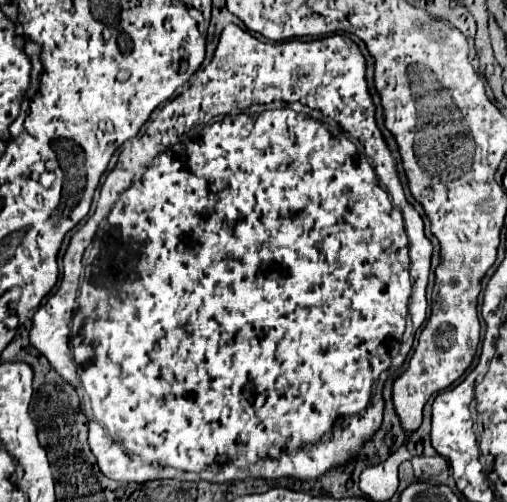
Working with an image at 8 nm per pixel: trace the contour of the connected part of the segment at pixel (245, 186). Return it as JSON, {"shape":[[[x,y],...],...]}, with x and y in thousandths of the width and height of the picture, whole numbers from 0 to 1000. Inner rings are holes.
{"shape":[[[448,48],[448,52],[444,52],[444,56],[440,56],[440,64],[436,64],[436,72],[432,72],[432,88],[428,88],[428,100],[424,100],[424,108],[420,108],[420,116],[416,116],[416,124],[412,124],[412,127],[408,127],[408,131],[404,131],[404,135],[396,135],[396,139],[393,139],[393,143],[389,143],[389,147],[385,147],[385,151],[381,151],[381,159],[377,159],[377,163],[373,163],[373,173],[371,173],[371,175],[369,175],[369,177],[367,177],[367,179],[363,179],[363,181],[361,181],[361,185],[359,185],[359,187],[357,187],[357,189],[355,189],[355,191],[351,191],[351,193],[347,193],[347,195],[345,195],[345,197],[341,197],[341,199],[337,199],[337,201],[333,201],[333,203],[331,203],[331,205],[329,205],[329,207],[327,207],[327,209],[325,209],[325,211],[323,211],[323,213],[321,213],[321,215],[320,215],[320,219],[318,219],[318,221],[316,221],[316,229],[314,229],[314,231],[312,231],[312,235],[310,235],[310,237],[306,237],[306,239],[304,239],[304,241],[300,241],[300,243],[298,243],[298,245],[296,245],[296,247],[294,247],[294,251],[292,251],[292,253],[290,253],[290,257],[288,257],[288,263],[286,263],[286,265],[284,265],[284,267],[282,267],[282,269],[280,269],[280,271],[278,271],[278,273],[272,273],[272,275],[260,275],[260,277],[256,277],[256,279],[252,279],[252,281],[250,281],[250,283],[247,283],[247,285],[245,285],[245,287],[243,287],[243,289],[241,289],[241,291],[239,291],[239,295],[237,295],[237,299],[235,299],[235,317],[233,317],[233,323],[231,323],[231,327],[229,327],[229,331],[227,331],[227,333],[225,333],[225,337],[223,337],[223,339],[221,339],[221,341],[217,341],[217,343],[213,343],[213,345],[211,345],[211,349],[209,349],[209,357],[207,357],[207,363],[205,363],[205,365],[203,365],[203,371],[199,371],[199,375],[197,375],[197,394],[195,394],[195,402],[193,402],[193,406],[191,406],[191,422],[187,422],[187,430],[179,430],[179,432],[176,432],[176,434],[174,434],[174,436],[172,436],[172,440],[170,440],[170,444],[168,444],[168,446],[166,446],[166,448],[164,448],[164,450],[162,450],[162,452],[160,452],[160,454],[158,454],[158,456],[156,456],[156,458],[152,458],[152,460],[150,460],[150,462],[148,462],[148,470],[142,470],[142,474],[140,474],[140,478],[138,478],[138,486],[136,486],[136,490],[134,490],[134,494],[132,494],[132,498],[130,498],[130,502],[128,502],[128,506],[126,506],[126,510],[124,510],[124,528],[126,528],[126,530],[124,530],[124,534],[126,534],[126,544],[124,544],[124,554],[122,554],[122,558],[120,558],[120,566],[118,566],[118,570],[116,570],[116,574],[114,574],[114,578],[112,578],[112,582],[108,582],[108,590],[97,590],[97,598],[93,598],[93,606],[89,606],[89,610],[81,610],[81,614],[77,614],[77,618],[73,618],[73,622],[69,622],[69,629],[65,629],[65,649],[61,649],[61,661],[57,661],[57,673],[61,673],[61,685],[65,685],[65,689],[69,689],[69,693],[73,693],[73,697],[77,697],[77,701],[81,701],[81,705],[85,705],[85,709],[89,709],[89,713],[93,713],[93,717],[97,717],[97,721],[101,721],[101,729],[105,729],[105,733],[108,733],[108,737],[112,737],[112,741],[116,741],[116,745],[120,745],[120,749],[124,749],[124,753],[128,753],[128,757],[132,757],[132,761],[136,761],[136,765],[140,765],[140,769],[148,769],[148,777],[152,777],[152,781],[156,781],[156,793],[160,793],[160,805],[164,805],[164,809],[160,809],[160,813],[164,813],[164,821],[168,821],[168,825],[172,825],[172,833],[176,833],[176,888],[179,888],[179,896],[183,896],[183,904],[187,904],[187,912],[191,912],[191,924],[195,924],[195,932],[199,932],[199,940],[203,940],[203,944],[207,944],[207,948],[211,948],[211,952],[219,952],[219,956],[235,956],[235,960],[294,960],[294,956],[321,956],[321,952],[357,952],[357,956],[369,956],[369,960],[389,960],[389,956],[412,956],[412,960],[448,960],[448,956],[483,956],[483,952],[554,952],[554,948],[578,948],[578,952],[590,952],[590,956],[613,956],[613,952],[625,952],[625,948],[633,948],[633,944],[637,944],[637,940],[645,940],[645,936],[653,936],[653,932],[657,932],[657,928],[669,928],[669,924],[677,924],[677,920],[684,920],[684,916],[688,916],[688,912],[692,912],[692,908],[700,908],[700,904],[704,904],[704,900],[708,900],[708,896],[712,896],[712,880],[720,880],[720,876],[728,876],[728,873],[732,873],[732,869],[736,869],[736,865],[740,865],[740,861],[744,861],[744,853],[748,853],[748,849],[751,849],[751,837],[755,837],[755,797],[751,797],[751,781],[753,781],[753,773],[755,773],[755,767],[757,767],[757,761],[759,761],[759,759],[753,759],[753,753],[755,753],[755,749],[759,749],[759,753],[763,753],[763,751],[765,751],[765,747],[769,747],[769,745],[773,745],[773,743],[775,743],[775,741],[777,741],[777,739],[779,739],[779,737],[783,737],[783,735],[787,735],[787,733],[789,733],[789,731],[791,731],[791,729],[793,729],[793,727],[795,727],[795,723],[797,723],[797,721],[799,721],[799,717],[801,717],[801,711],[803,711],[803,707],[805,707],[805,703],[807,703],[807,699],[809,699],[809,697],[811,697],[811,685],[807,685],[807,673],[803,673],[803,677],[799,677],[799,685],[795,685],[795,693],[789,693],[789,699],[787,699],[787,689],[791,689],[791,669],[795,669],[795,661],[799,661],[799,637],[803,637],[803,618],[807,618],[807,661],[815,661],[815,663],[813,663],[813,667],[817,667],[817,665],[819,665],[819,657],[822,657],[822,653],[828,653],[828,649],[830,649],[830,645],[834,645],[834,643],[836,643],[836,639],[838,639],[838,618],[842,618],[842,598],[838,598],[838,574],[842,574],[842,568],[844,568],[844,556],[846,556],[846,546],[848,546],[848,530],[850,530],[850,512],[852,512],[852,500],[854,500],[854,490],[850,490],[850,488],[852,488],[852,484],[850,484],[850,480],[848,480],[848,478],[846,478],[846,476],[844,476],[844,474],[842,474],[842,472],[840,472],[840,468],[838,468],[838,464],[836,464],[836,442],[834,442],[834,436],[832,436],[832,432],[830,432],[830,430],[826,430],[826,426],[822,426],[822,422],[819,422],[819,414],[815,414],[815,410],[811,410],[811,418],[807,418],[807,410],[803,410],[803,406],[807,406],[807,402],[803,402],[803,398],[799,398],[799,386],[795,386],[795,371],[791,371],[791,363],[787,363],[787,351],[783,351],[783,335],[779,335],[779,319],[775,319],[775,311],[771,311],[771,303],[767,303],[767,295],[763,295],[763,287],[759,287],[759,279],[755,279],[755,271],[751,271],[751,263],[748,263],[748,255],[744,255],[744,247],[740,247],[740,211],[736,211],[736,199],[732,199],[732,187],[728,187],[728,179],[724,179],[724,159],[720,159],[720,116],[716,116],[716,108],[712,108],[712,104],[708,104],[708,96],[704,96],[704,88],[700,88],[700,84],[696,84],[696,80],[692,80],[692,76],[684,76],[684,72],[680,72],[680,68],[653,68],[653,72],[641,72],[641,76],[625,76],[625,80],[606,80],[606,84],[598,84],[598,80],[566,80],[566,84],[542,84],[542,88],[538,88],[538,84],[515,84],[515,80],[507,80],[507,76],[503,76],[503,72],[495,72],[495,68],[491,68],[491,64],[483,64],[483,60],[475,60],[475,56],[471,56],[471,52],[464,52],[464,48]],[[495,207],[507,207],[507,211],[523,211],[523,215],[550,215],[550,219],[523,219],[523,223],[515,223],[515,227],[507,227],[507,211],[503,211],[503,215],[495,215],[495,219],[487,219],[487,215],[491,215],[491,211],[495,211]],[[574,207],[594,207],[594,211],[598,211],[598,215],[609,215],[609,219],[617,219],[617,223],[625,223],[625,227],[629,227],[629,235],[637,235],[637,243],[633,243],[633,239],[621,239],[621,235],[613,235],[613,231],[606,231],[606,227],[598,227],[598,223],[582,223],[582,219],[574,219],[574,215],[562,215],[562,211],[574,211]],[[432,227],[464,227],[464,231],[440,231],[440,235],[436,235],[436,239],[428,239],[428,243],[424,243],[424,247],[416,247],[416,251],[400,251],[400,255],[396,255],[396,259],[393,259],[393,263],[385,263],[385,267],[373,267],[373,271],[365,271],[365,275],[361,275],[361,279],[357,279],[357,283],[353,283],[353,287],[347,287],[347,285],[349,285],[349,283],[351,283],[351,281],[355,281],[355,271],[357,271],[357,269],[355,269],[355,265],[353,265],[353,261],[359,261],[359,263],[363,263],[363,265],[367,265],[367,263],[369,263],[369,261],[373,261],[373,259],[375,259],[375,257],[377,257],[377,255],[379,255],[379,253],[381,253],[381,251],[383,251],[383,249],[400,249],[400,247],[402,247],[402,249],[408,249],[408,247],[412,247],[412,243],[416,243],[416,235],[424,235],[424,231],[432,231]],[[199,470],[211,470],[211,482],[195,482],[195,478],[199,478]],[[162,542],[168,542],[168,562],[164,562],[164,566],[160,566],[160,570],[156,570],[156,566],[158,566],[158,558],[156,558],[156,556],[158,556],[158,554],[156,554],[156,552],[158,552],[158,550],[160,550],[160,546],[162,546]]]}

